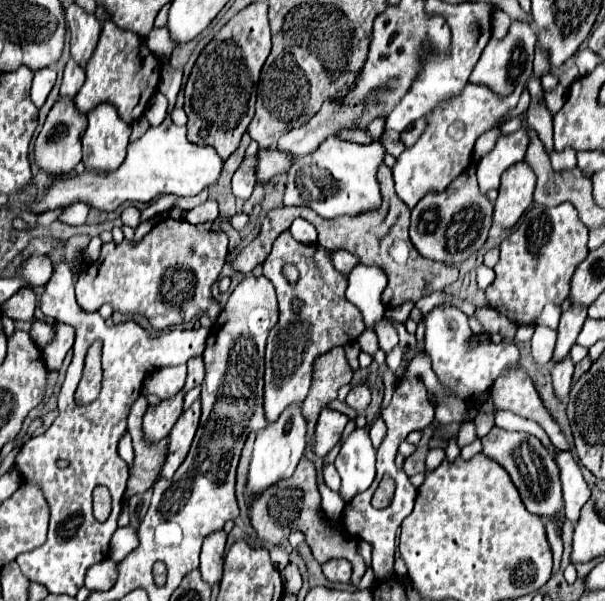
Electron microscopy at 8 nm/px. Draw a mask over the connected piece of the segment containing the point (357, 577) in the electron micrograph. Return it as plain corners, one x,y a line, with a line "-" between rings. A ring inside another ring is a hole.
301,459
297,465
297,471
293,477
275,483
265,491
265,495
259,495
257,499
251,501
249,505
249,517
251,525
257,531
261,541
267,541
271,545
285,545
289,535
295,531
303,531
307,535
307,543
315,545
315,559
319,563
325,563
327,559
343,557
353,563
353,585
359,585
363,573
365,573
365,563
361,555
357,553
357,541
355,539
345,539
343,533
335,531
335,525
321,515
321,495
317,491
317,479
315,479
315,465
309,459

